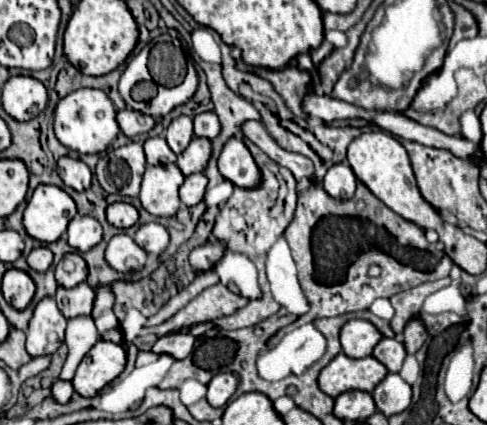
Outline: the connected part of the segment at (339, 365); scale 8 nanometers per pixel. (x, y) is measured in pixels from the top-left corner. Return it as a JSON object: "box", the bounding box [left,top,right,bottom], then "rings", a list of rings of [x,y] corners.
{"box":[318,352,386,398],"rings":[[[340,352],[328,366],[322,368],[318,376],[318,386],[324,394],[332,398],[348,390],[372,392],[384,380],[386,374],[386,366],[380,364],[374,356],[354,360]]]}

